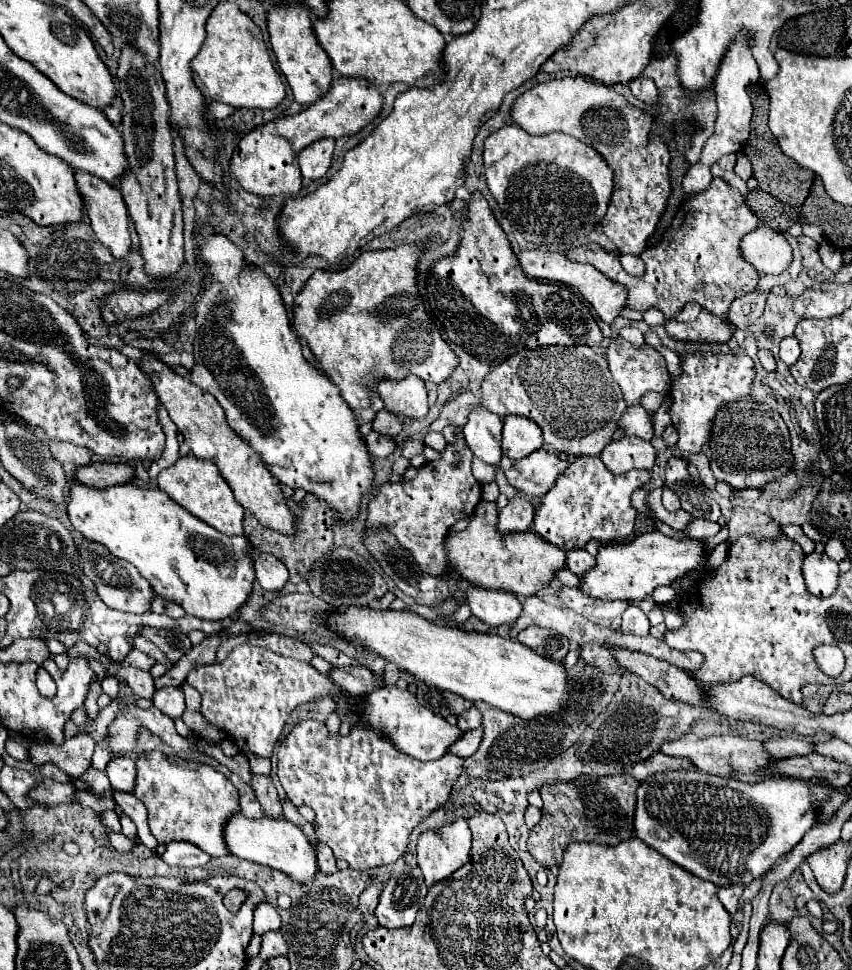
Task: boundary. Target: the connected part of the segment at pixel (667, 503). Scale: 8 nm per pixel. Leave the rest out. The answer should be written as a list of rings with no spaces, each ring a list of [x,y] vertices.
[[[663,487],[663,507],[665,507],[667,511],[679,511],[679,509],[681,509],[677,493],[675,493],[675,491],[669,491],[669,489],[665,489],[665,487]]]

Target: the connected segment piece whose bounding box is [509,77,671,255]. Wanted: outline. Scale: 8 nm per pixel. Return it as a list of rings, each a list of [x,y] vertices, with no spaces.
[[[565,77],[539,83],[519,95],[509,113],[513,123],[531,135],[547,135],[553,131],[567,133],[575,139],[585,139],[589,147],[603,155],[615,173],[615,191],[607,215],[601,219],[603,231],[617,245],[621,255],[641,255],[647,239],[657,227],[661,213],[665,211],[667,197],[671,193],[667,173],[669,151],[663,139],[651,139],[651,117],[629,105],[611,87],[585,81],[583,77]]]

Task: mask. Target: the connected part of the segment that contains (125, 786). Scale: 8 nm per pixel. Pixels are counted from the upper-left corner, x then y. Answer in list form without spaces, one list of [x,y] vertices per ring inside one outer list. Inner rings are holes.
[[[119,757],[109,761],[107,777],[111,787],[117,791],[133,791],[135,783],[135,761],[131,757]]]

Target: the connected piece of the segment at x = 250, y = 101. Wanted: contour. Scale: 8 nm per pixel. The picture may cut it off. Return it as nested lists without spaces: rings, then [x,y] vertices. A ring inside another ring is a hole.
[[[219,3],[209,15],[205,31],[207,37],[203,41],[203,47],[191,61],[193,81],[205,95],[205,99],[227,103],[237,109],[273,109],[283,101],[285,85],[281,83],[279,73],[271,65],[271,57],[263,43],[261,31],[245,13],[239,11],[235,3]]]

